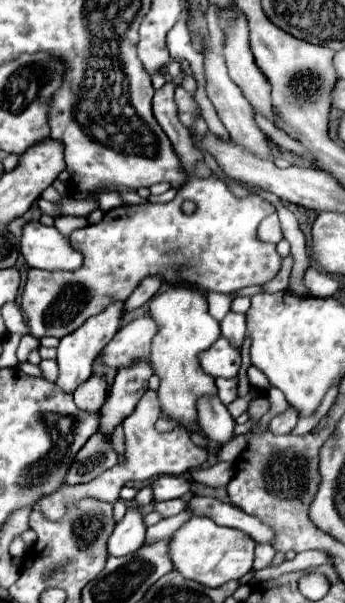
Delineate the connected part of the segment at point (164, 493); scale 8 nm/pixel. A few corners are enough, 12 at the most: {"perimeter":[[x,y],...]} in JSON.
{"perimeter":[[175,475],[151,479],[153,501],[183,497],[189,483]]}

